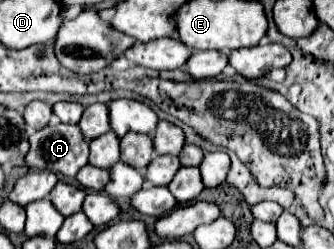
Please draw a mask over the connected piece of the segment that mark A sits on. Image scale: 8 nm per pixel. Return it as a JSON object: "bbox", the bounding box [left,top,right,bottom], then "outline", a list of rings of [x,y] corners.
{"bbox":[27,124,89,178],"outline":[[[49,124],[43,130],[37,130],[29,136],[31,150],[27,154],[27,166],[37,170],[53,170],[55,174],[63,174],[69,178],[75,178],[75,174],[87,164],[89,158],[89,142],[81,134],[79,126],[73,124]]]}

